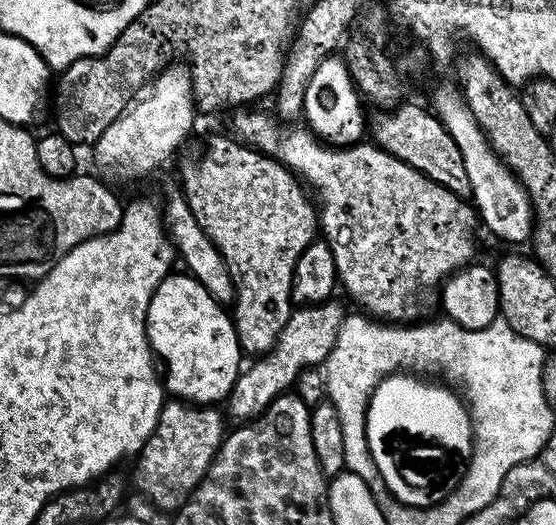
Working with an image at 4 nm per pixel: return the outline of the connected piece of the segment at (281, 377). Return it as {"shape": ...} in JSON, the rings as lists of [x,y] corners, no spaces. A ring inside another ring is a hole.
{"shape":[[[332,298],[320,305],[304,305],[292,311],[273,349],[258,357],[253,366],[248,369],[246,367],[240,373],[231,395],[225,401],[225,412],[230,419],[232,416],[235,422],[245,422],[259,416],[276,397],[286,393],[296,383],[302,371],[322,365],[326,361],[347,315],[337,300]]]}

